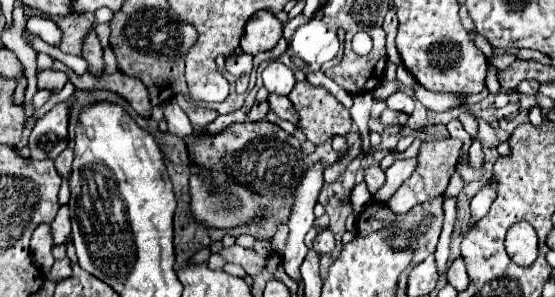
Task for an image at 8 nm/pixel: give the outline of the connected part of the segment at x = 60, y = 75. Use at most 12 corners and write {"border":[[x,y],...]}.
{"border":[[40,70],[38,88],[62,90],[68,76],[60,70]]}

